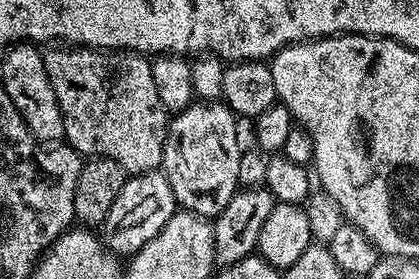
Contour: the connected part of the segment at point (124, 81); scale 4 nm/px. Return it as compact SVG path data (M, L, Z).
M89 46L51 48L43 54L45 76L53 84L57 104L63 117L63 137L66 145L72 146L78 154L87 158L108 158L117 160L128 175L147 174L163 165L165 140L169 112L157 96L157 84L153 80L150 61L144 55L125 50L97 50Z

